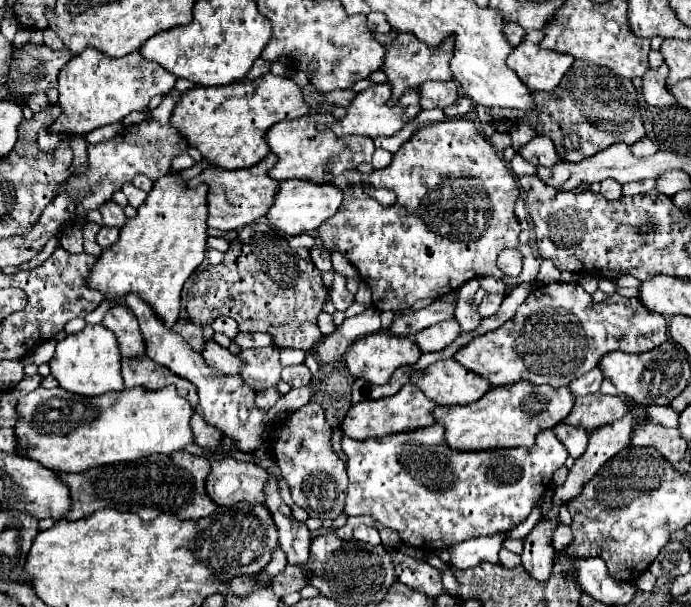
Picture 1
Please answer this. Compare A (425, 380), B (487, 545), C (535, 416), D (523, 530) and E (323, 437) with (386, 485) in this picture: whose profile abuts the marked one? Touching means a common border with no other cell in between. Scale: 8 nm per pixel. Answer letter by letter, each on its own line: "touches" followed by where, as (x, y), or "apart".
A: apart
B: touches (476, 537)
C: touches (487, 450)
D: touches (523, 520)
E: touches (347, 487)

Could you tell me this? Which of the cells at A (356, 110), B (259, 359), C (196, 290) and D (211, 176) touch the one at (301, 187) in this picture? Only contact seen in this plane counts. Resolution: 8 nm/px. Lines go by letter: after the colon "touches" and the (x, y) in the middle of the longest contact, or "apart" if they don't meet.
A: apart
B: apart
C: touches (275, 228)
D: touches (273, 199)

